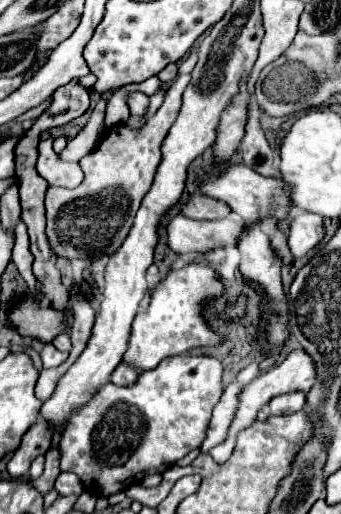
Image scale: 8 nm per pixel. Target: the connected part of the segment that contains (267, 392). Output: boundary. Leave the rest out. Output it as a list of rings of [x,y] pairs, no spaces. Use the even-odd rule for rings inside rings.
[[[296,348],[296,350],[292,350],[292,352],[286,356],[286,360],[284,360],[282,364],[278,364],[278,366],[272,368],[272,370],[268,370],[266,374],[260,374],[260,376],[254,378],[248,386],[244,386],[242,392],[240,392],[240,406],[238,406],[238,410],[236,410],[236,416],[234,416],[234,422],[232,422],[232,426],[230,426],[230,434],[228,434],[226,442],[222,442],[222,444],[218,444],[216,448],[210,450],[210,456],[214,458],[214,462],[224,464],[224,462],[230,458],[232,448],[234,448],[236,432],[242,430],[242,428],[246,428],[246,426],[250,426],[250,424],[254,422],[254,418],[256,418],[258,410],[262,408],[262,404],[270,402],[274,396],[284,394],[284,392],[292,392],[292,390],[310,392],[310,388],[316,384],[316,378],[318,378],[318,374],[316,374],[316,368],[314,368],[314,360],[310,360],[310,354],[308,354],[304,348]]]

